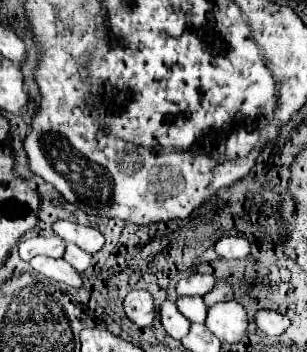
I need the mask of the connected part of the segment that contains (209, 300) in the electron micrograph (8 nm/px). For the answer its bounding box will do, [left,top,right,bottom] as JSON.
[204,282,234,308]

